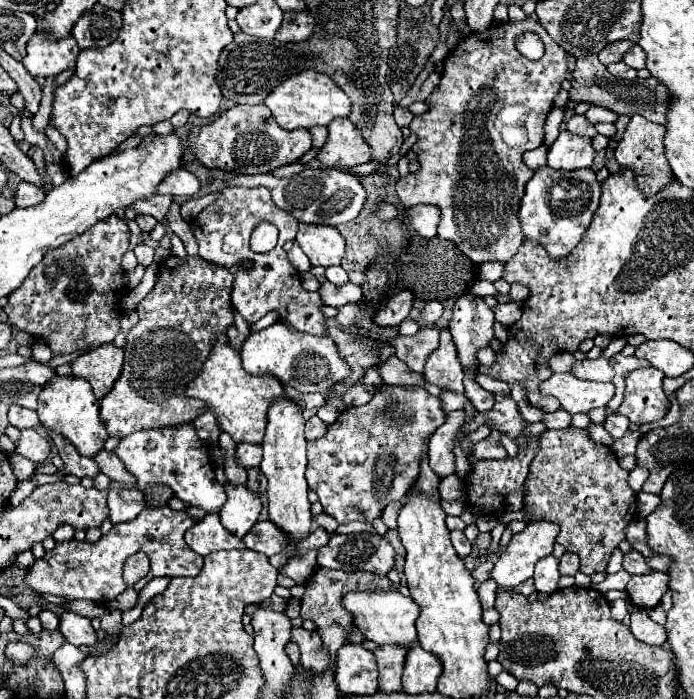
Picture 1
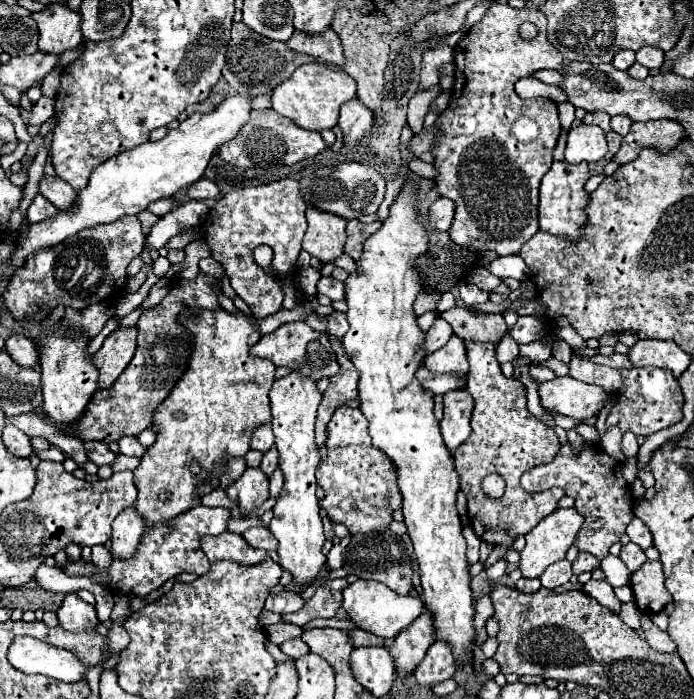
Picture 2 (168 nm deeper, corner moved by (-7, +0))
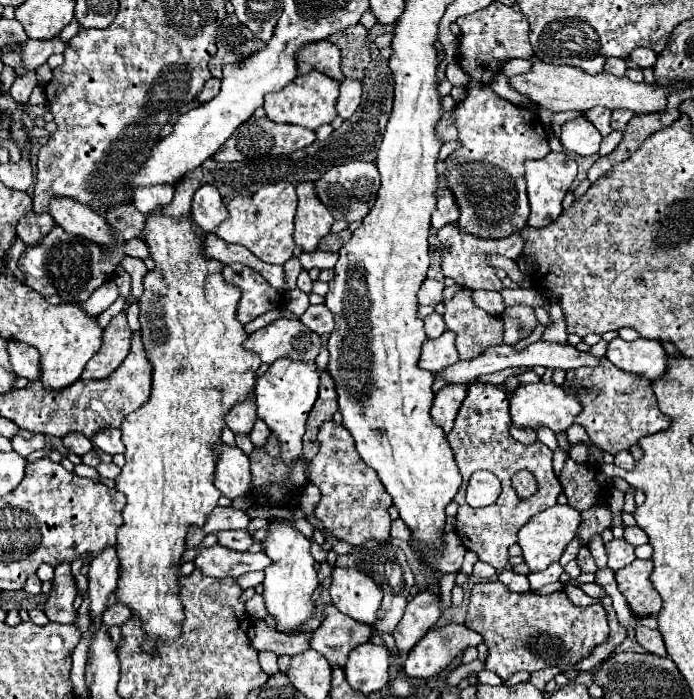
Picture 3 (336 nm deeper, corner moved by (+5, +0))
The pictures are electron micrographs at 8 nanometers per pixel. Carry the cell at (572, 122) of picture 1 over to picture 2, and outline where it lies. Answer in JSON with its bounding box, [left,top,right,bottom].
[582,112,610,132]

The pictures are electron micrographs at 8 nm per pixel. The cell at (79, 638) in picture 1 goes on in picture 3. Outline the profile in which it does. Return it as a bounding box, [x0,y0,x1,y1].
[44,564,76,624]

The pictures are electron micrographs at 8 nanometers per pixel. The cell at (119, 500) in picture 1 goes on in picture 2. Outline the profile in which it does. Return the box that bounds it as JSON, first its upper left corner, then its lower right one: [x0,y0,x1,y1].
[110,506,144,558]

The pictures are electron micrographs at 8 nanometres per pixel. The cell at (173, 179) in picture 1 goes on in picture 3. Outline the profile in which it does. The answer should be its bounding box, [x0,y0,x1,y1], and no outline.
[192,184,228,234]

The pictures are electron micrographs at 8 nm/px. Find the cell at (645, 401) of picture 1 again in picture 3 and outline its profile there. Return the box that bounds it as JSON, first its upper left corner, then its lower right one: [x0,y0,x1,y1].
[562,358,670,456]

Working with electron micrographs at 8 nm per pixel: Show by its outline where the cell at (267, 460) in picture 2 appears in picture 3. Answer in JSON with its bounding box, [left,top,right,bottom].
[250,418,270,448]

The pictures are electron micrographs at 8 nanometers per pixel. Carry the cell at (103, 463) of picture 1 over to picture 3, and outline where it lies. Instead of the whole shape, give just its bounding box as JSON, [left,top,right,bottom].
[62,432,92,456]

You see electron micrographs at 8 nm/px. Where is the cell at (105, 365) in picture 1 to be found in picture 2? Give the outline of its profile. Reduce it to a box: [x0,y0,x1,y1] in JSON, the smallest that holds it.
[92,328,138,390]

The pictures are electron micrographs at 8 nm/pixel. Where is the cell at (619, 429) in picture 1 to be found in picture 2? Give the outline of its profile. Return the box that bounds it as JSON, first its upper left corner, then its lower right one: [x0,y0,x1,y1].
[622,430,638,458]

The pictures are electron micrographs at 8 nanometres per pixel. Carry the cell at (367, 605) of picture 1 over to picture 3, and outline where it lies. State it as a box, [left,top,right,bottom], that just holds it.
[330,566,382,626]

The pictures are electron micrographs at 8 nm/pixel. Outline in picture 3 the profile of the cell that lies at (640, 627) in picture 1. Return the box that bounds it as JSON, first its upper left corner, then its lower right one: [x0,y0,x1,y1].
[636,626,666,656]

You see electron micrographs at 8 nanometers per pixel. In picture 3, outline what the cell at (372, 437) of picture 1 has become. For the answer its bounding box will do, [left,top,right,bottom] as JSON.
[308,420,392,546]

